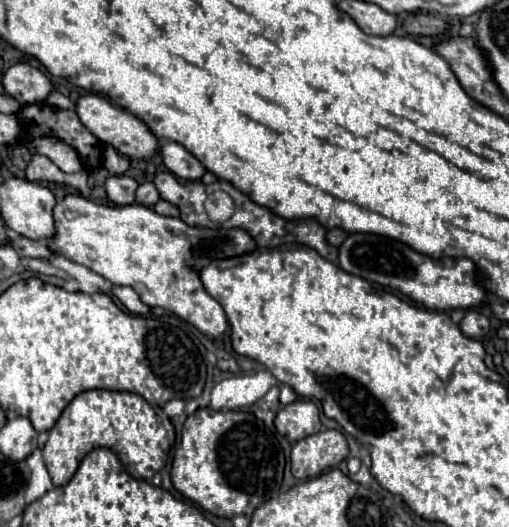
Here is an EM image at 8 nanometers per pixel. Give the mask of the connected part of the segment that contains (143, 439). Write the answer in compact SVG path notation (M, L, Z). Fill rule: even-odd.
M92 389L92 391L84 391L80 395L76 395L72 399L72 403L62 411L60 419L56 421L56 425L50 429L50 437L42 449L44 455L44 463L48 467L48 473L52 477L52 483L56 487L66 485L72 475L76 473L80 461L84 459L84 455L88 455L92 449L96 447L108 447L112 449L118 459L122 461L124 469L134 477L134 479L144 479L150 481L154 477L156 471L160 471L166 463L168 451L175 444L175 430L171 423L171 417L164 413L164 406L161 408L163 416L156 415L156 409L150 407L146 403L146 399L142 399L136 393L126 393L126 391L106 391L106 389Z

